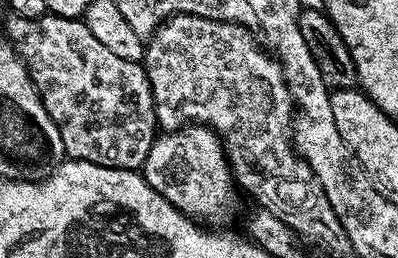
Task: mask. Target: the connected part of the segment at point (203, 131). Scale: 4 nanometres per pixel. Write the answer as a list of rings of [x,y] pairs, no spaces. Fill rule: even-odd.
[[[193,124],[183,126],[181,130],[161,133],[153,141],[142,173],[154,192],[201,224],[220,224],[216,222],[228,214],[234,175],[220,135],[209,126]]]

